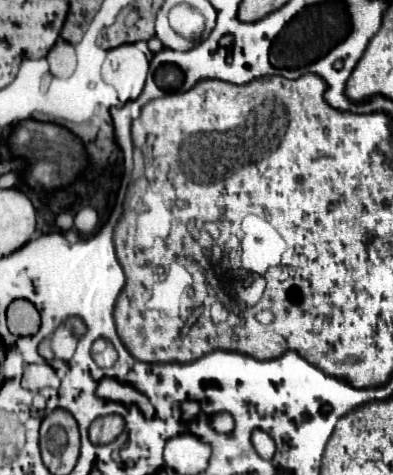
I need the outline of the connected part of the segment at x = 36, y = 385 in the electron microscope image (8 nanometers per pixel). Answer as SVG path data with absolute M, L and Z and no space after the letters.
M46 362L27 364L23 370L21 385L27 390L40 390L44 387L59 388L61 382L54 369Z

